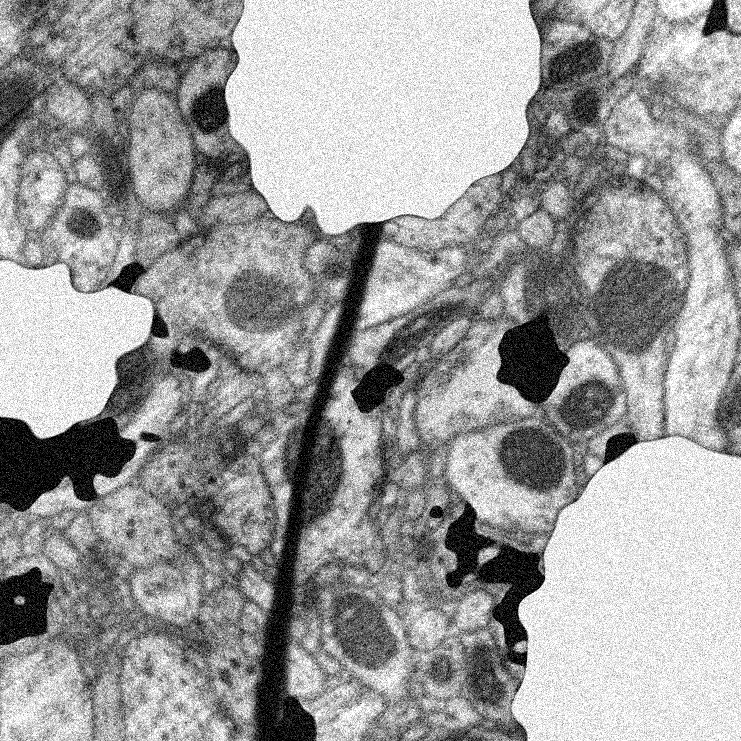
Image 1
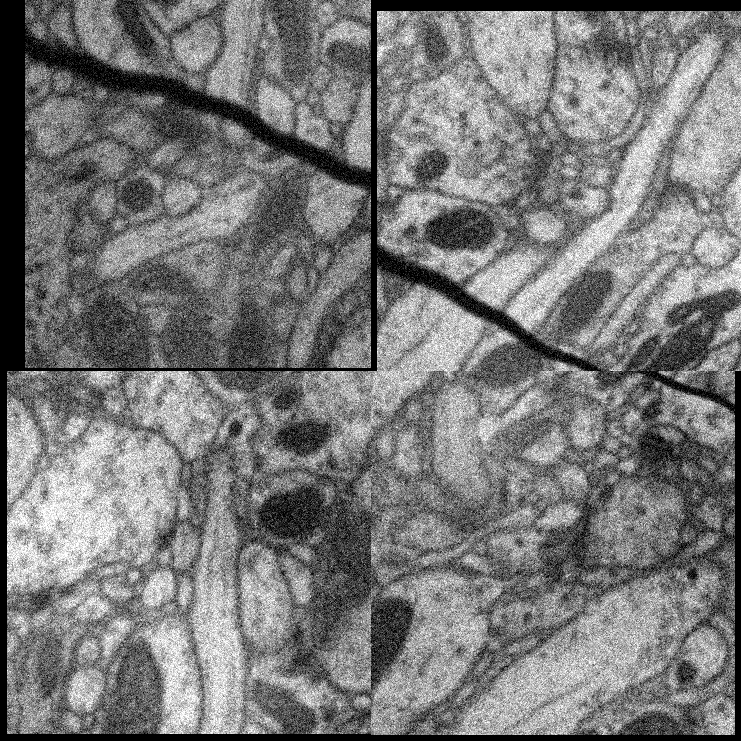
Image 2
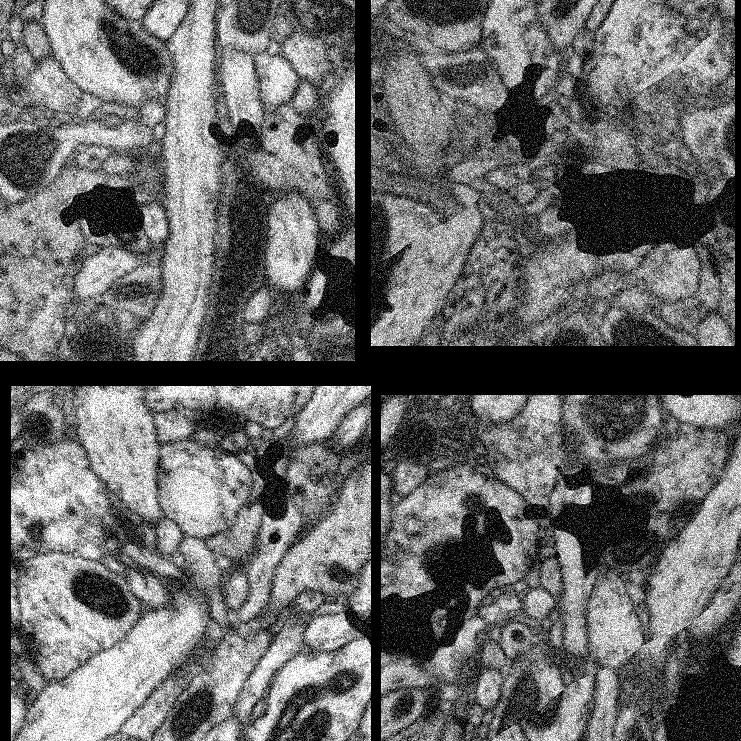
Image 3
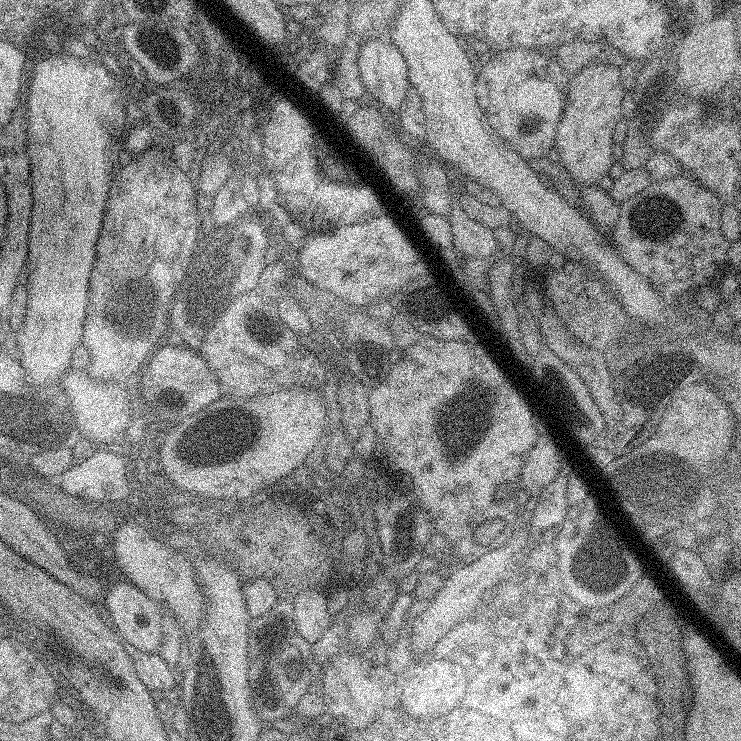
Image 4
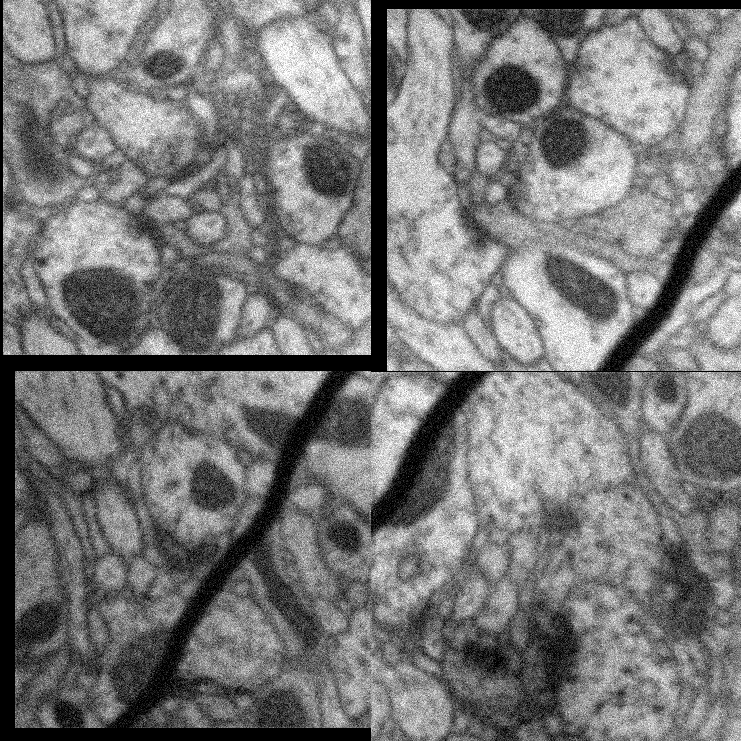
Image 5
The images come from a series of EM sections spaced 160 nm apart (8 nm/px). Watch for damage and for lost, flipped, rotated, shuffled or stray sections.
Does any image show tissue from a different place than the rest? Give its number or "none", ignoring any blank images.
none

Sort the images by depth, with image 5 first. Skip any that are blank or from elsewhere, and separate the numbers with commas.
5, 1, 4, 3, 2

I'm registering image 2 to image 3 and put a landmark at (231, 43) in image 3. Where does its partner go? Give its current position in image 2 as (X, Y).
(269, 97)

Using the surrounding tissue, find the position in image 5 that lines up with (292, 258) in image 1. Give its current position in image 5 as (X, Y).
(127, 634)

